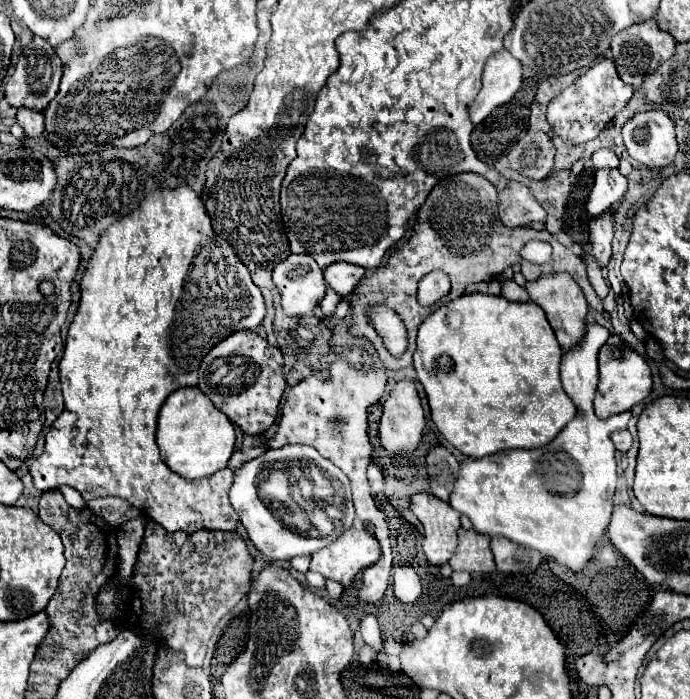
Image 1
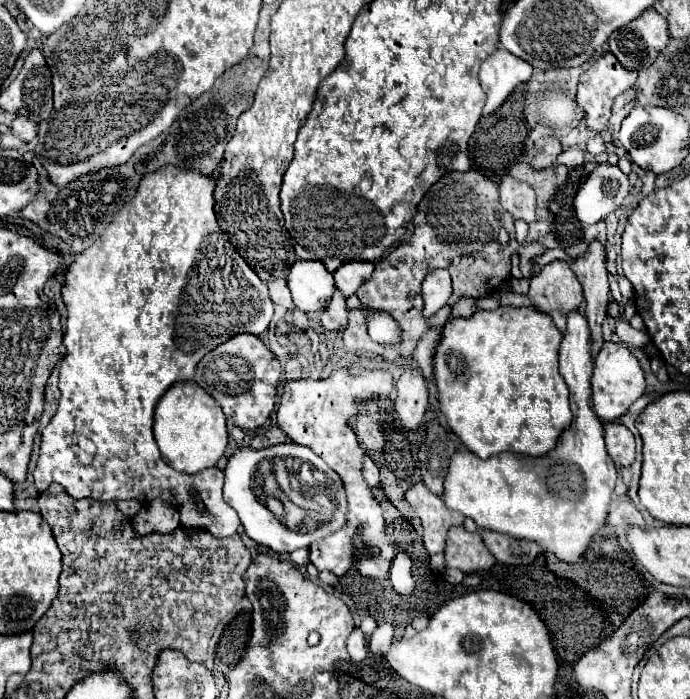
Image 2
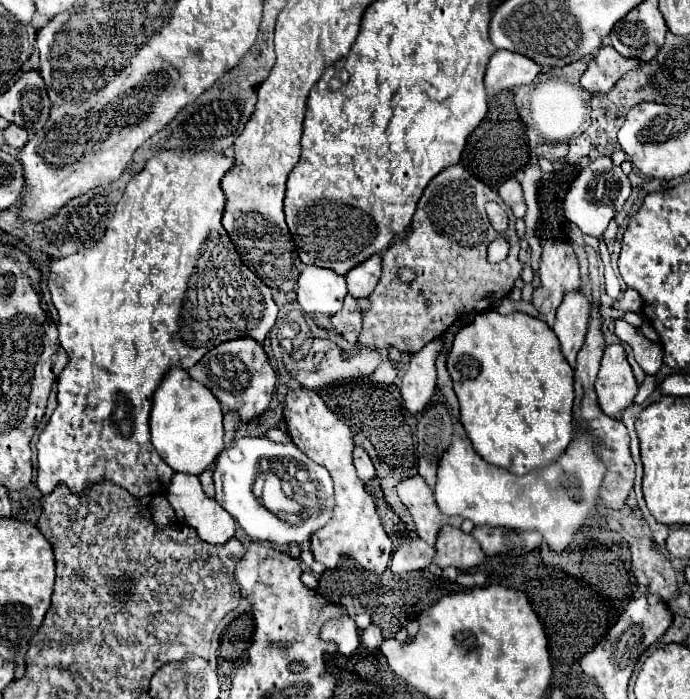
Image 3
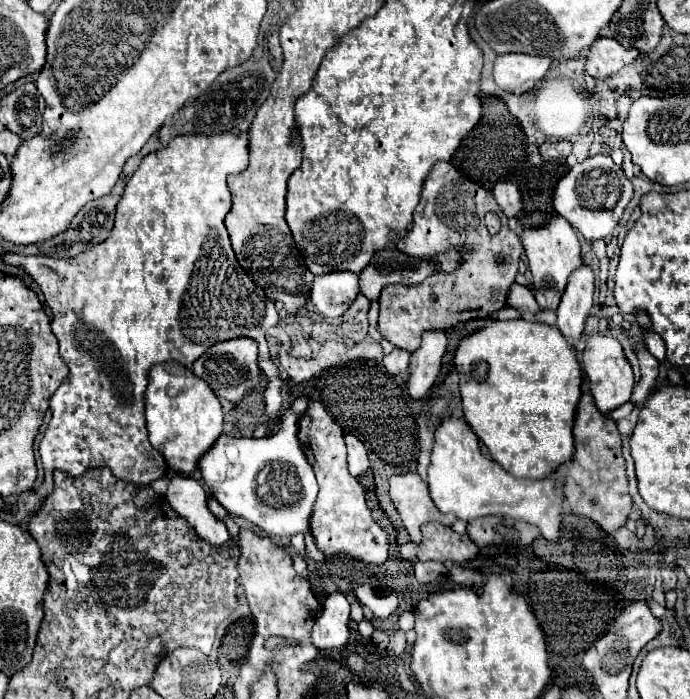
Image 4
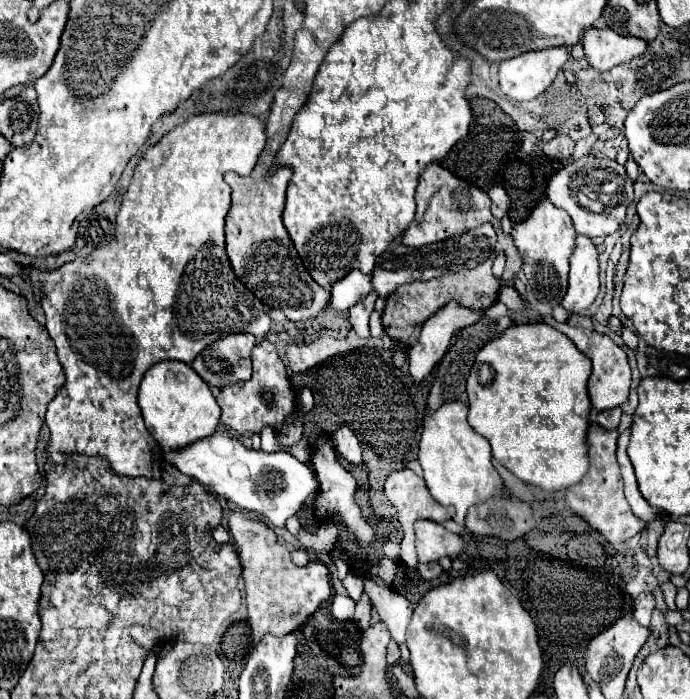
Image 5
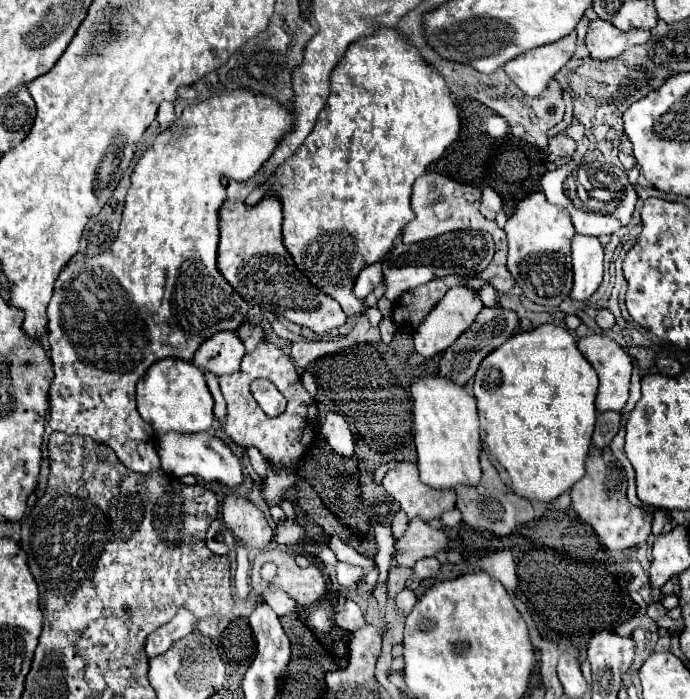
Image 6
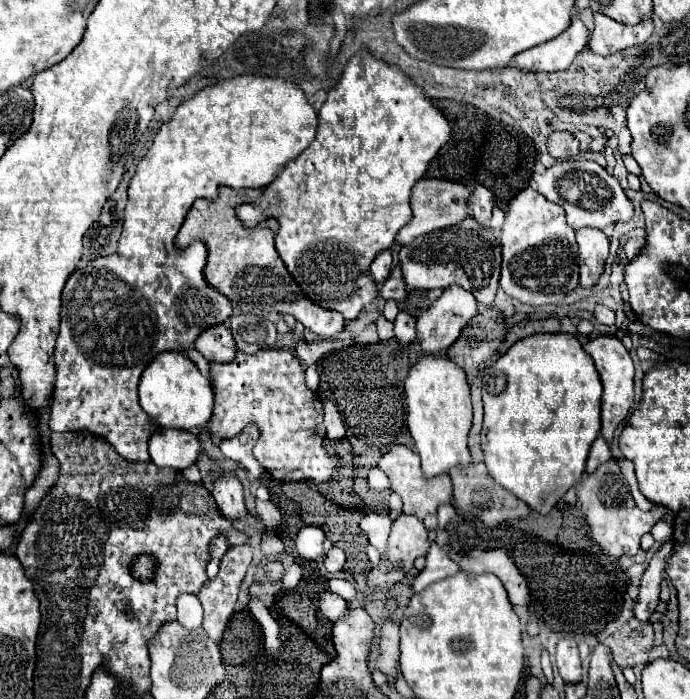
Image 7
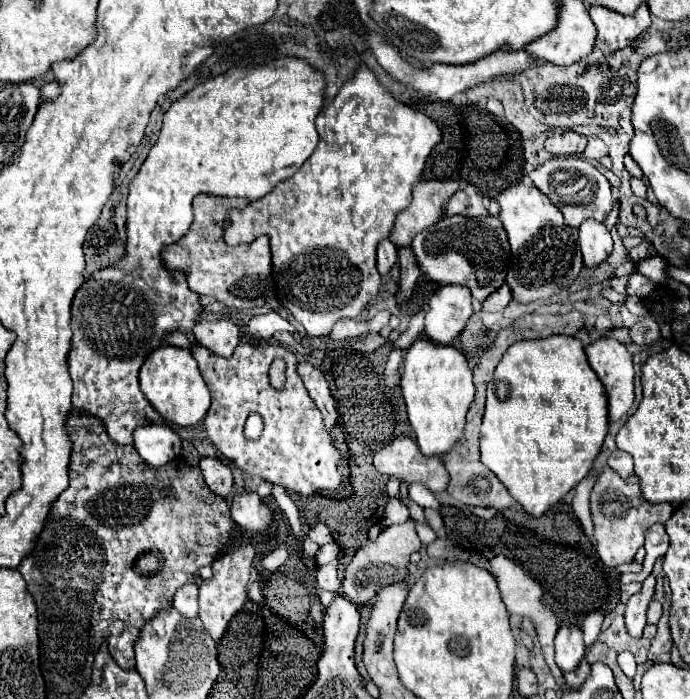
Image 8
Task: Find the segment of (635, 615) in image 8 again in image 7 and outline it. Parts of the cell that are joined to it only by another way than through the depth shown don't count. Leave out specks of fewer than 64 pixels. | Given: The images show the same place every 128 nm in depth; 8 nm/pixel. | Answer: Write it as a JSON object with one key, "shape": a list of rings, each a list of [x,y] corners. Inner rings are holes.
{"shape":[[[670,540],[660,547],[642,577],[642,584],[639,585],[638,604],[634,608],[634,614],[638,620],[648,622],[652,612],[660,602],[660,582],[664,578],[668,559],[674,553],[674,541]]]}

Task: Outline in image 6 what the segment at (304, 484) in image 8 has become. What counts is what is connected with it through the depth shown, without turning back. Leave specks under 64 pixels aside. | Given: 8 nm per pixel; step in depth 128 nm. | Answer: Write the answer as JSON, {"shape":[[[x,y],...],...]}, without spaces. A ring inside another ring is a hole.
{"shape":[[[260,342],[260,346],[254,348],[254,352],[248,352],[242,360],[240,372],[232,376],[220,376],[220,388],[226,400],[226,424],[224,432],[240,446],[256,446],[268,462],[280,466],[280,464],[290,464],[290,466],[300,466],[302,456],[306,454],[308,446],[314,440],[316,434],[316,402],[306,394],[300,376],[292,364],[292,360],[274,344],[270,342]],[[256,378],[268,378],[276,388],[284,394],[286,398],[286,410],[282,416],[268,418],[256,400],[250,394],[250,382]]]}

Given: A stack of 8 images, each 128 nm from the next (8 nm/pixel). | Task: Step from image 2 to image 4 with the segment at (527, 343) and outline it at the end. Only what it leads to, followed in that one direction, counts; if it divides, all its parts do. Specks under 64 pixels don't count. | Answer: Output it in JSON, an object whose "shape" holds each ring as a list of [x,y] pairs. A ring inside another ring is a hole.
{"shape":[[[486,320],[486,326],[460,340],[456,356],[460,378],[464,418],[476,436],[484,442],[494,462],[516,478],[542,478],[552,468],[564,464],[574,454],[572,424],[580,398],[582,368],[576,360],[574,346],[558,332],[556,326],[532,320]]]}

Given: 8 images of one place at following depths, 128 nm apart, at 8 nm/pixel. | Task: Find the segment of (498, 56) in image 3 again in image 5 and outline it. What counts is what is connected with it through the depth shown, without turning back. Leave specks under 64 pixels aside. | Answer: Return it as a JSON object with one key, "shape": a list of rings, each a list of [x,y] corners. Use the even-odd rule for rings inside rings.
{"shape":[[[548,48],[548,50],[528,52],[528,54],[508,58],[504,62],[500,62],[500,68],[498,68],[500,88],[512,100],[520,100],[520,102],[522,100],[534,100],[538,94],[542,94],[554,82],[556,72],[564,66],[566,60],[568,60],[566,48]]]}

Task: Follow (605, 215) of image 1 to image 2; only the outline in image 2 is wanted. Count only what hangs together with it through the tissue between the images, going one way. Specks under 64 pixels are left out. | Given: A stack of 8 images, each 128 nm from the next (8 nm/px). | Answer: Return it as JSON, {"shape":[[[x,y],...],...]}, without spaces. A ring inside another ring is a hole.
{"shape":[[[592,240],[588,244],[588,250],[586,254],[578,256],[578,258],[569,257],[565,251],[561,248],[555,248],[547,250],[544,254],[534,259],[534,264],[540,267],[545,266],[553,260],[564,260],[568,262],[568,266],[572,268],[572,272],[576,274],[576,278],[580,280],[582,288],[584,288],[584,300],[586,300],[586,318],[588,318],[588,326],[592,330],[592,354],[596,356],[598,350],[602,348],[602,322],[606,318],[606,304],[608,304],[608,270],[606,270],[606,250],[604,250],[604,244],[600,240]]]}

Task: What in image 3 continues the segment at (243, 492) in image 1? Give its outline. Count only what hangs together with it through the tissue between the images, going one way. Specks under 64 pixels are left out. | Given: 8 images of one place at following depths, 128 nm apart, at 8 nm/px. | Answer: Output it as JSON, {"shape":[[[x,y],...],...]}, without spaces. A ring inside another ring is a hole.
{"shape":[[[240,438],[230,448],[222,450],[218,460],[216,460],[216,468],[214,468],[216,502],[236,518],[236,522],[242,526],[242,530],[250,538],[266,540],[274,546],[290,546],[290,544],[300,546],[304,542],[310,542],[310,536],[320,528],[320,522],[324,518],[324,510],[320,510],[322,514],[316,512],[316,516],[310,516],[308,520],[300,520],[300,524],[288,524],[288,522],[280,520],[278,516],[272,516],[272,512],[268,512],[268,508],[262,506],[256,500],[256,496],[252,496],[252,484],[256,480],[256,468],[260,468],[260,460],[276,460],[276,458],[296,460],[296,468],[300,468],[300,472],[304,472],[308,476],[308,480],[312,480],[312,478],[330,478],[329,472],[324,467],[314,464],[292,442],[290,444],[276,444],[268,438]]]}

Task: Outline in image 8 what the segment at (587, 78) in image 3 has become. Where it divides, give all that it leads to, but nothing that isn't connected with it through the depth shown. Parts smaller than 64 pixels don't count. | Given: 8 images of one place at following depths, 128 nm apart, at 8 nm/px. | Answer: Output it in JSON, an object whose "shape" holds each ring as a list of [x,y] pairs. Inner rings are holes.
{"shape":[[[602,6],[590,8],[590,18],[596,24],[596,44],[594,48],[602,50],[604,54],[612,54],[630,46],[642,32],[646,32],[652,24],[648,6],[640,6],[634,16],[622,16]]]}

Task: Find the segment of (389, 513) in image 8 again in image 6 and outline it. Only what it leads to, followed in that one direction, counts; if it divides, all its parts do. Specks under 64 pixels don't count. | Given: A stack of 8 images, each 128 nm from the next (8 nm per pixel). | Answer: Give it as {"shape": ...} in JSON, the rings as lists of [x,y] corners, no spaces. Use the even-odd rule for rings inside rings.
{"shape":[[[400,462],[396,468],[388,470],[382,486],[402,506],[408,520],[434,520],[456,506],[456,494],[450,490],[434,490],[422,484],[418,468],[412,462]]]}

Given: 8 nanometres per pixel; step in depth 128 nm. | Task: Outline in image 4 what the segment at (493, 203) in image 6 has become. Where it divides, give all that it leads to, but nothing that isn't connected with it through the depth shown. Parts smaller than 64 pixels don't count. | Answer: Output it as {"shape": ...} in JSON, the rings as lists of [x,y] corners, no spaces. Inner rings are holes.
{"shape":[[[498,182],[492,192],[494,192],[496,202],[500,204],[500,208],[504,210],[504,214],[508,218],[518,218],[524,214],[522,194],[520,194],[518,186],[514,186],[512,182]]]}

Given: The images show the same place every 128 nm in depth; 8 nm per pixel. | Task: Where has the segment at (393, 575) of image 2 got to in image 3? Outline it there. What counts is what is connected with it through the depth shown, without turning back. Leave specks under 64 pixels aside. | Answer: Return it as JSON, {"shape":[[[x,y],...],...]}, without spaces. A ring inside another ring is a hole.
{"shape":[[[414,540],[410,544],[400,546],[392,555],[390,570],[401,575],[416,568],[426,568],[434,562],[434,548],[428,546],[424,540]]]}

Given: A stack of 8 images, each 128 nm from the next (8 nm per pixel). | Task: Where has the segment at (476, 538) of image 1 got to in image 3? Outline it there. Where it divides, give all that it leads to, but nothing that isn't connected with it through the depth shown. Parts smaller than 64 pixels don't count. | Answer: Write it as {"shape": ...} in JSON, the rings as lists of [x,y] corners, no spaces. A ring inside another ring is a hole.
{"shape":[[[444,526],[438,534],[436,542],[436,558],[434,564],[440,568],[456,566],[460,572],[466,572],[478,564],[482,564],[486,554],[472,534],[462,532],[454,526]]]}

